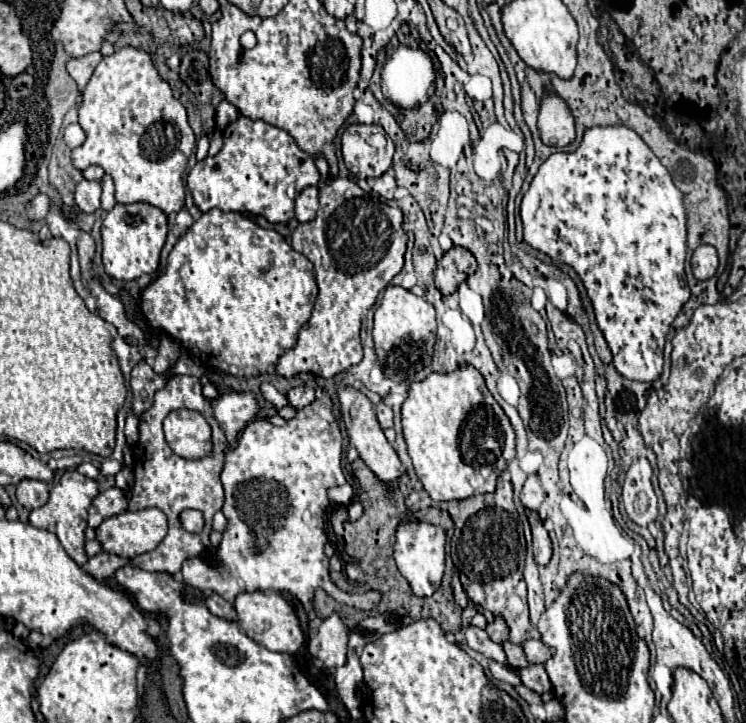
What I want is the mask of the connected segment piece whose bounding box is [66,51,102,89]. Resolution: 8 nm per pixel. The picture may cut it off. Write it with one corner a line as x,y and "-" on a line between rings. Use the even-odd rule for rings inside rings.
96,51
96,53
88,53
84,57
76,57
76,59
66,61
66,69
68,69
70,77
78,83
80,89
86,87
86,83
90,81
90,77
92,77
100,59
102,59
102,53

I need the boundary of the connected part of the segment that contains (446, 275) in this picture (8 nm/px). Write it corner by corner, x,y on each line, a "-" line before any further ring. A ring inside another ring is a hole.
452,247
438,261
438,269
434,273
438,291
442,295
452,295
458,289
458,285
466,281
470,271
476,271
474,255
462,247

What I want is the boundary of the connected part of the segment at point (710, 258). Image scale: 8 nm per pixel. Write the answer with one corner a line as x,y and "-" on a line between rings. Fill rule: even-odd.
700,245
692,255
692,273
696,279
710,279
718,269
718,255
712,245

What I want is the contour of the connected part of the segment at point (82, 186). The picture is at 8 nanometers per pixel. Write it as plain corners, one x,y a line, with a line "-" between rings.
82,179
82,181
76,185
74,201
76,201
76,205
80,207
80,211
84,211
84,213
94,213
94,211
100,207
100,193
102,193
102,187
100,187
98,181

